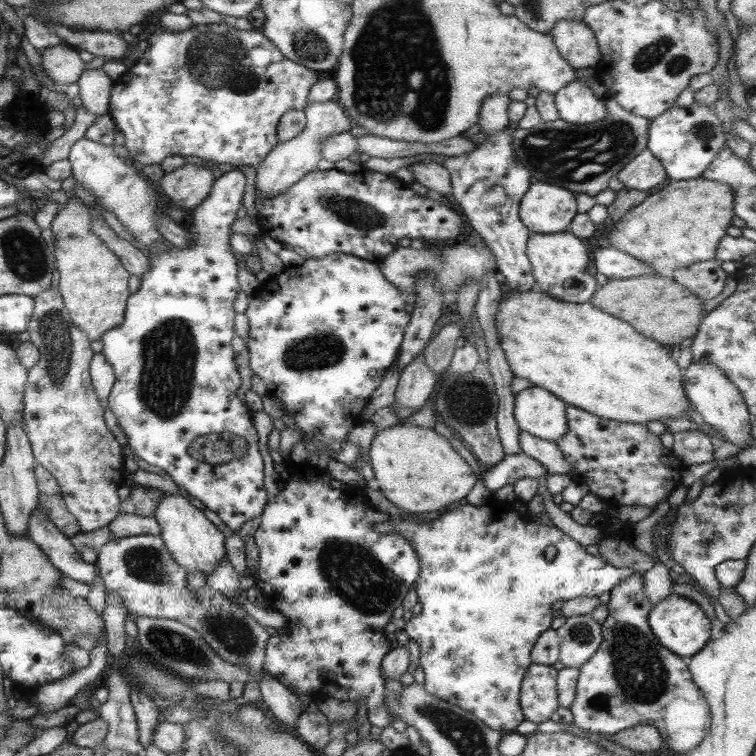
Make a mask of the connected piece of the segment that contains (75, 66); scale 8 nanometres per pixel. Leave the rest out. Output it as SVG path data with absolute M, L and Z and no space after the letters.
M61 42L55 46L44 48L40 51L43 70L46 76L56 85L68 85L83 74L83 60L78 51L72 46Z

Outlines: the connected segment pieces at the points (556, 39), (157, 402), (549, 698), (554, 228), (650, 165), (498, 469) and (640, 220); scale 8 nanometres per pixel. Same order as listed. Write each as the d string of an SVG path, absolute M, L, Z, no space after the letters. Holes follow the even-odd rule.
M557 20L549 34L561 58L571 68L599 67L601 55L596 38L582 20Z
M233 169L230 172L221 174L213 182L213 187L209 192L208 197L205 198L192 213L191 228L185 232L189 232L190 240L189 247L186 248L174 248L172 251L163 251L157 255L147 254L147 258L150 260L149 268L146 268L145 274L140 276L140 287L132 295L127 298L125 304L124 319L121 324L118 324L115 328L110 328L101 335L102 349L100 353L105 357L105 360L112 366L114 381L112 382L111 390L109 391L106 406L111 410L113 416L116 418L116 422L123 431L126 438L128 447L134 452L136 457L141 458L143 462L151 464L151 466L157 466L164 470L169 478L173 482L182 486L193 498L197 498L204 508L215 512L219 517L219 520L225 524L227 529L232 530L233 533L241 528L241 525L248 520L260 516L263 512L263 507L268 501L268 495L265 493L263 488L263 461L261 461L261 454L257 449L258 436L253 429L253 423L251 420L252 411L243 405L241 400L235 396L235 390L241 386L239 380L239 374L235 368L235 362L233 361L234 354L231 350L229 341L233 336L233 300L237 296L239 285L237 285L237 265L235 264L235 255L230 250L229 236L231 236L230 226L235 219L235 213L241 206L242 195L244 194L244 185L246 185L245 176L239 171L239 169ZM209 432L233 432L237 436L241 436L245 442L247 442L247 450L241 458L234 458L225 462L225 464L205 464L205 462L197 462L193 460L191 456L187 456L187 446L197 438L197 436L203 436L203 434L209 434Z
M531 664L527 668L518 698L524 720L536 725L550 720L558 708L556 674L551 665Z
M530 184L518 207L518 217L529 233L553 234L568 231L575 216L574 194L553 184Z
M647 148L638 152L633 160L625 164L614 176L625 189L639 192L653 189L667 179L661 164Z
M521 452L504 455L497 464L482 471L481 479L485 488L489 490L491 498L492 493L505 484L512 485L517 479L523 477L537 481L547 474L547 470L537 460Z
M702 177L671 181L662 190L647 196L641 204L633 206L613 223L608 235L609 245L617 251L644 262L653 273L669 275L682 266L715 258L717 244L723 236L726 236L726 229L731 226L730 218L733 216L735 216L733 215L733 195L731 195L731 188L727 185L705 180Z

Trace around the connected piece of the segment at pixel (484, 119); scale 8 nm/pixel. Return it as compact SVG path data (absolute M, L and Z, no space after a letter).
M503 93L488 94L481 100L477 111L480 132L492 133L511 125L507 114L509 97Z

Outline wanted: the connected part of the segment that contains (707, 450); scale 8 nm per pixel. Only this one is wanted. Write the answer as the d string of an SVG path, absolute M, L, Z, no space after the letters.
M687 429L672 434L672 454L685 466L713 460L713 447L707 435Z

